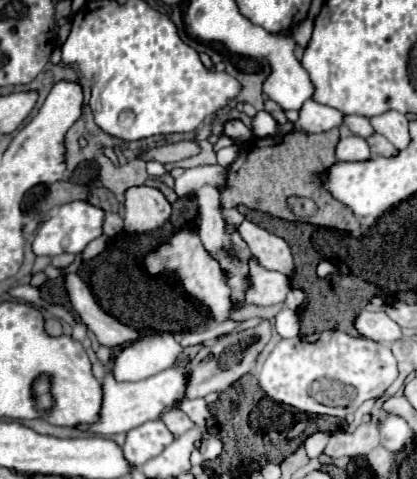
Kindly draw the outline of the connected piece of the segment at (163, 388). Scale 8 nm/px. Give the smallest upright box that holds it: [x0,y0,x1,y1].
[77,361,187,435]

